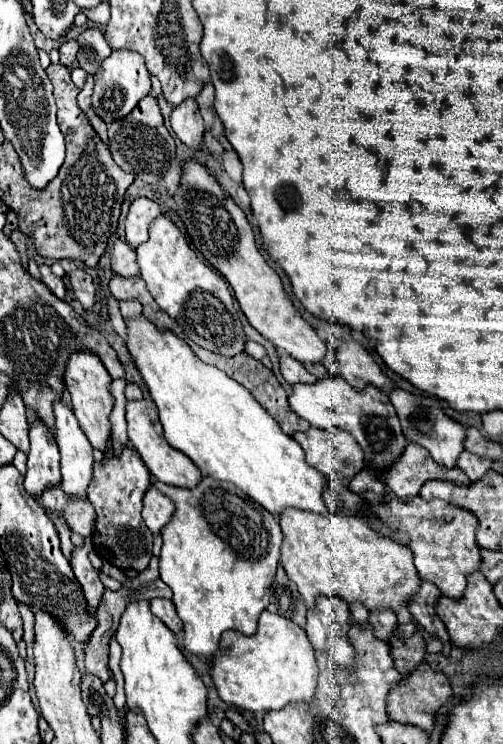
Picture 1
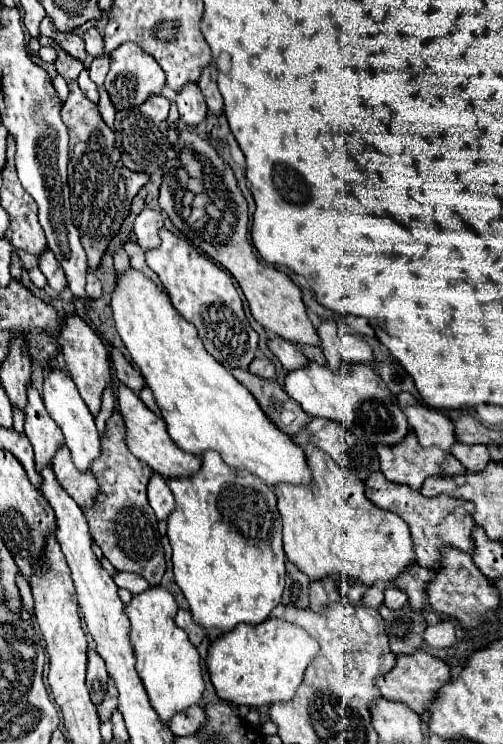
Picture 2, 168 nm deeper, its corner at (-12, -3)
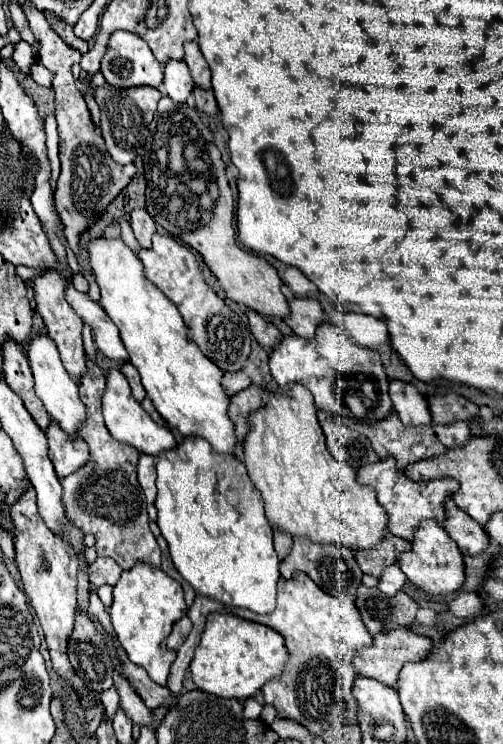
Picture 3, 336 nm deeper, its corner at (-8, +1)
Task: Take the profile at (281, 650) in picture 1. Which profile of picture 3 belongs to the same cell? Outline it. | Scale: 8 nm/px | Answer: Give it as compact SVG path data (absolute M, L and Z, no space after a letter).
M212 612L208 614L208 622L194 652L194 660L190 662L190 670L192 680L200 690L220 698L248 700L262 690L268 680L280 676L286 662L288 648L284 646L284 636L280 636L280 632L234 614Z

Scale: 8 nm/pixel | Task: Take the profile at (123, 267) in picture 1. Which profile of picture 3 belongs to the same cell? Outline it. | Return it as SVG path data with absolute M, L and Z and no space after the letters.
M120 220L120 228L122 228L122 242L124 244L130 244L130 248L134 250L134 254L138 254L140 252L140 244L138 244L138 240L134 238L134 232L132 232L132 228L130 228L130 224L128 224L128 220Z

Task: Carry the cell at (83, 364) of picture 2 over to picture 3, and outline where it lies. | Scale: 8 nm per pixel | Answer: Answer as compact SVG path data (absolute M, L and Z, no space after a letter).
M48 270L48 272L40 274L34 280L34 296L36 296L36 302L38 302L38 312L44 318L46 332L54 340L54 344L56 344L56 348L60 352L62 364L68 370L68 374L72 378L80 380L84 376L84 372L86 372L86 354L84 354L84 346L82 346L82 328L84 328L84 322L72 310L72 306L66 302L64 288L66 288L66 278L62 278L54 270Z

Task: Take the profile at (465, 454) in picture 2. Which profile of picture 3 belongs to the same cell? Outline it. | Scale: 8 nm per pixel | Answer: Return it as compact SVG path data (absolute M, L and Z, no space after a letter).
M456 422L452 426L434 426L434 432L438 436L438 440L446 446L446 448L458 448L468 444L468 440L472 438L470 428L466 422Z

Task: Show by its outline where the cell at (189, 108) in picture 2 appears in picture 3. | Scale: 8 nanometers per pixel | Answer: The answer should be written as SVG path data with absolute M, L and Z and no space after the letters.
M170 60L164 66L164 88L176 104L184 104L192 96L194 80L190 76L188 66L182 60Z

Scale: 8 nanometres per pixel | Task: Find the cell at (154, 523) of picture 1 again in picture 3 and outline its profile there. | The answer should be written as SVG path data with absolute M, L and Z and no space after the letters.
M142 454L140 460L138 460L138 482L146 494L146 500L148 504L154 504L156 502L156 460L154 456L146 456Z

